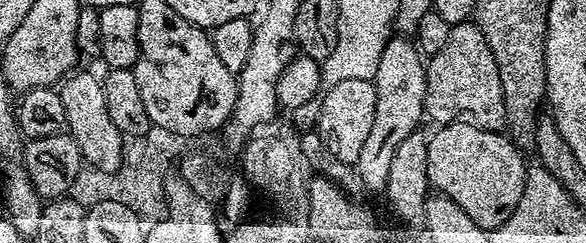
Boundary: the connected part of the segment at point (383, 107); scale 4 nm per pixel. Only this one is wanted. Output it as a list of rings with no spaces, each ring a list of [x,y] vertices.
[[[394,35],[390,37],[387,47],[383,47],[383,56],[379,59],[379,71],[375,71],[372,79],[375,87],[375,123],[371,123],[371,132],[363,143],[363,151],[359,151],[359,159],[355,166],[358,179],[373,193],[380,194],[384,190],[387,171],[391,171],[391,159],[395,159],[399,143],[403,143],[407,135],[418,132],[420,125],[417,124],[425,117],[425,67],[426,62],[422,54],[408,36]]]

